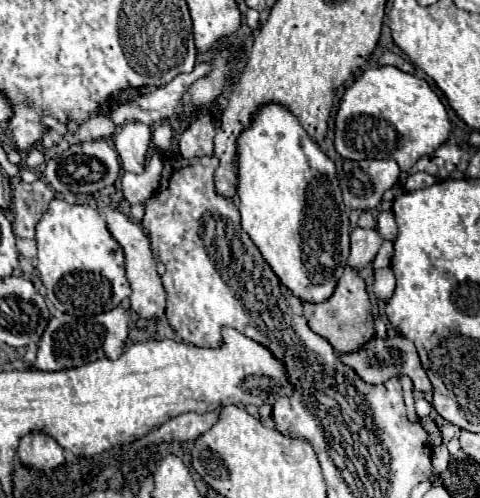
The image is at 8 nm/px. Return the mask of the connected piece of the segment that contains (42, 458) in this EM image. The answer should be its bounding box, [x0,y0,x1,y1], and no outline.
[19,434,65,472]

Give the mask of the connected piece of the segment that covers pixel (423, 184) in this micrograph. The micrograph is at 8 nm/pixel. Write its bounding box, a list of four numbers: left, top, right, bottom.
[405,172,437,192]

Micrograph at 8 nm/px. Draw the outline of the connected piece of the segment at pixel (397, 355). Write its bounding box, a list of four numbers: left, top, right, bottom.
[339,334,431,392]

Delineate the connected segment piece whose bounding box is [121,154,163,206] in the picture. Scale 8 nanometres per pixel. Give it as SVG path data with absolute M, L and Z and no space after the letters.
M153 154L149 158L143 174L139 174L139 176L137 174L123 174L121 192L123 192L123 198L129 206L139 204L157 188L157 182L161 176L161 160L163 160L161 154Z

